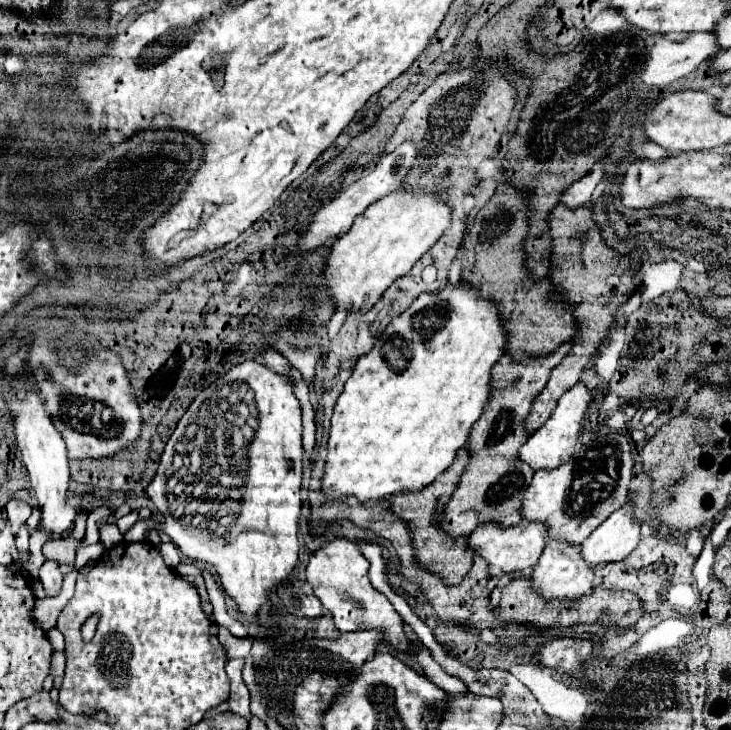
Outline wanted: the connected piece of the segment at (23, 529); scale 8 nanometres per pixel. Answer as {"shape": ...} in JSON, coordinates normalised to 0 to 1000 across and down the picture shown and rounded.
{"shape":[[[31,716],[31,719],[26,722],[26,730],[23,730],[23,736],[21,736],[21,747],[23,747],[23,752],[26,752],[29,758],[40,752],[40,719],[37,719],[37,716]]]}

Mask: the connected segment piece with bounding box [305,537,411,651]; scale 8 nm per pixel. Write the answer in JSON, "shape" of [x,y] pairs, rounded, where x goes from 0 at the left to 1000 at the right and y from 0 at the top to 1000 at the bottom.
{"shape":[[[458,736],[442,749],[425,758],[417,788],[428,804],[428,812],[436,818],[442,832],[456,840],[456,851],[464,864],[494,864],[494,862],[524,862],[529,864],[527,878],[538,886],[557,892],[562,878],[554,873],[549,859],[549,842],[538,834],[532,821],[518,812],[502,790],[505,768],[494,755],[475,738]]]}

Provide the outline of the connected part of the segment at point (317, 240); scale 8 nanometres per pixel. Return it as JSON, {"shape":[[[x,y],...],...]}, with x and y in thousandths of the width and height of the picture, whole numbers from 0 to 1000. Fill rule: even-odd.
{"shape":[[[554,193],[554,196],[546,199],[546,204],[540,204],[538,210],[524,212],[524,215],[518,218],[518,223],[516,223],[505,237],[499,237],[494,245],[488,245],[488,248],[486,248],[483,253],[477,253],[475,259],[464,262],[464,264],[456,270],[456,275],[445,278],[445,281],[431,292],[423,316],[409,327],[406,344],[417,347],[417,344],[423,344],[423,341],[436,338],[439,333],[445,333],[445,330],[453,327],[453,325],[464,325],[464,322],[475,319],[475,314],[483,308],[483,303],[486,303],[488,295],[494,295],[505,281],[510,281],[513,275],[518,275],[518,273],[527,270],[529,264],[535,264],[535,262],[540,262],[540,259],[549,256],[551,245],[557,242],[560,232],[568,226],[570,215],[573,215],[573,210],[570,210],[570,201],[568,201],[568,193]]]}

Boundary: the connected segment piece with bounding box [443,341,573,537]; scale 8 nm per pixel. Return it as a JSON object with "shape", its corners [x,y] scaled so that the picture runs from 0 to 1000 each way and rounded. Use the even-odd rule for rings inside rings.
{"shape":[[[776,467],[776,473],[765,473],[765,478],[748,489],[715,489],[713,495],[702,492],[699,484],[691,484],[677,497],[672,552],[666,552],[661,571],[655,571],[642,593],[639,612],[644,615],[644,632],[606,705],[606,725],[620,736],[642,733],[663,714],[683,714],[688,719],[705,719],[713,714],[710,697],[715,695],[715,675],[732,648],[721,634],[710,632],[710,612],[724,601],[718,574],[732,544],[748,527],[754,505],[770,495],[781,475],[784,467]]]}

